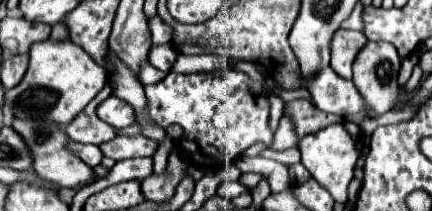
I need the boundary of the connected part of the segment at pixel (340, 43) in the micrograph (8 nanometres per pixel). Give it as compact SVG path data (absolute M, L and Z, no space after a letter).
M339 29L331 39L331 67L343 79L351 79L351 65L367 43L367 37L361 31L347 31Z

